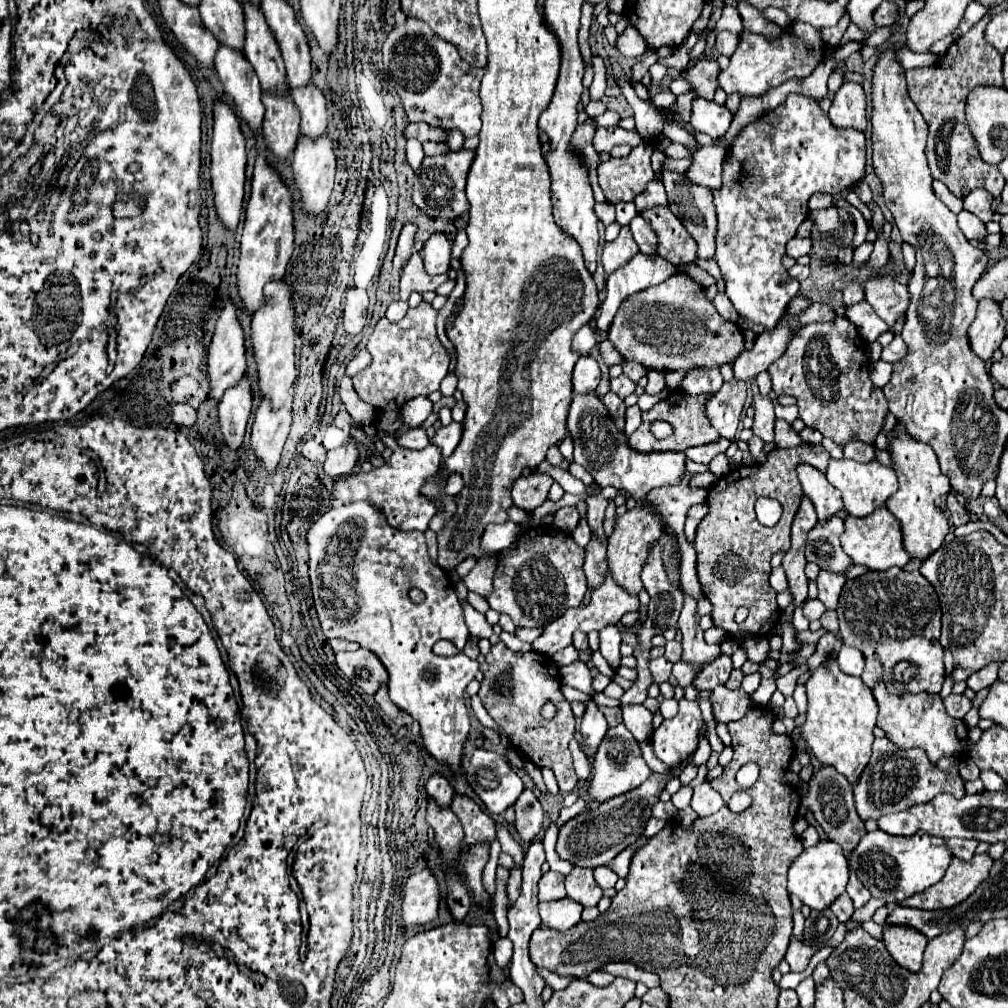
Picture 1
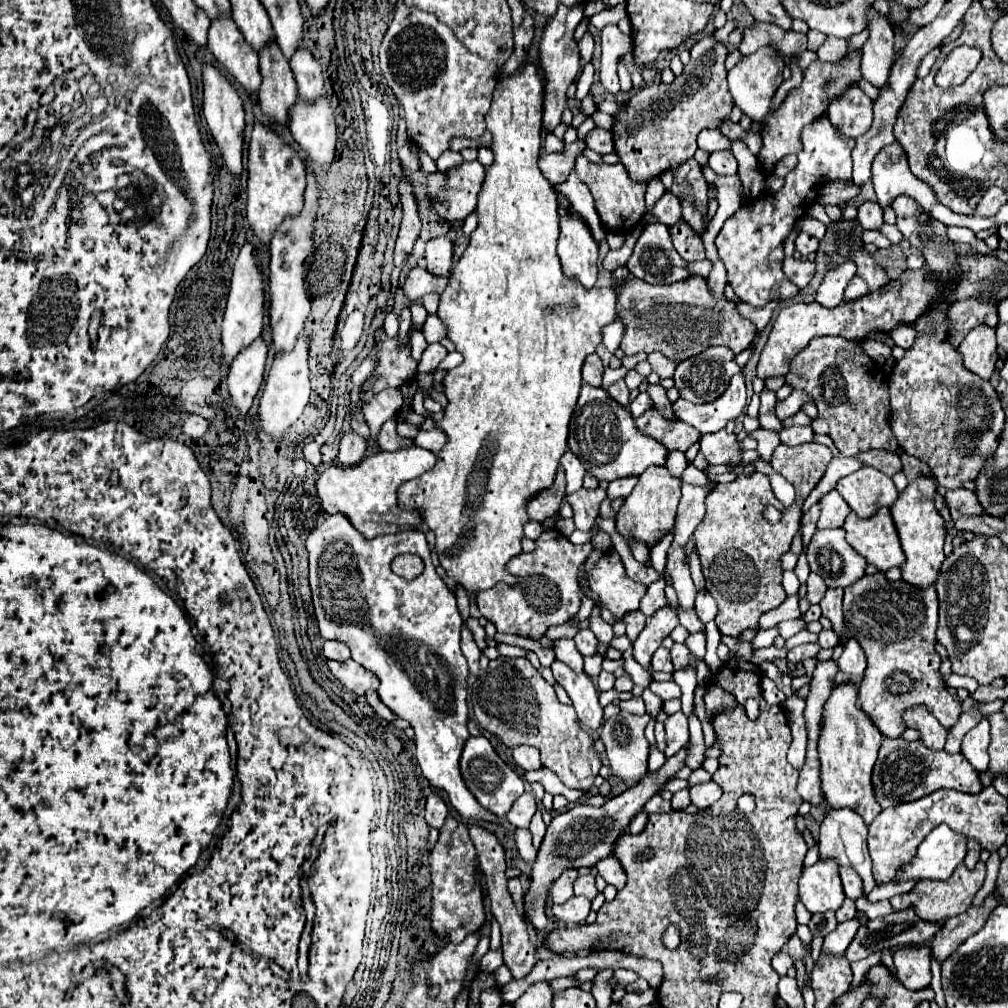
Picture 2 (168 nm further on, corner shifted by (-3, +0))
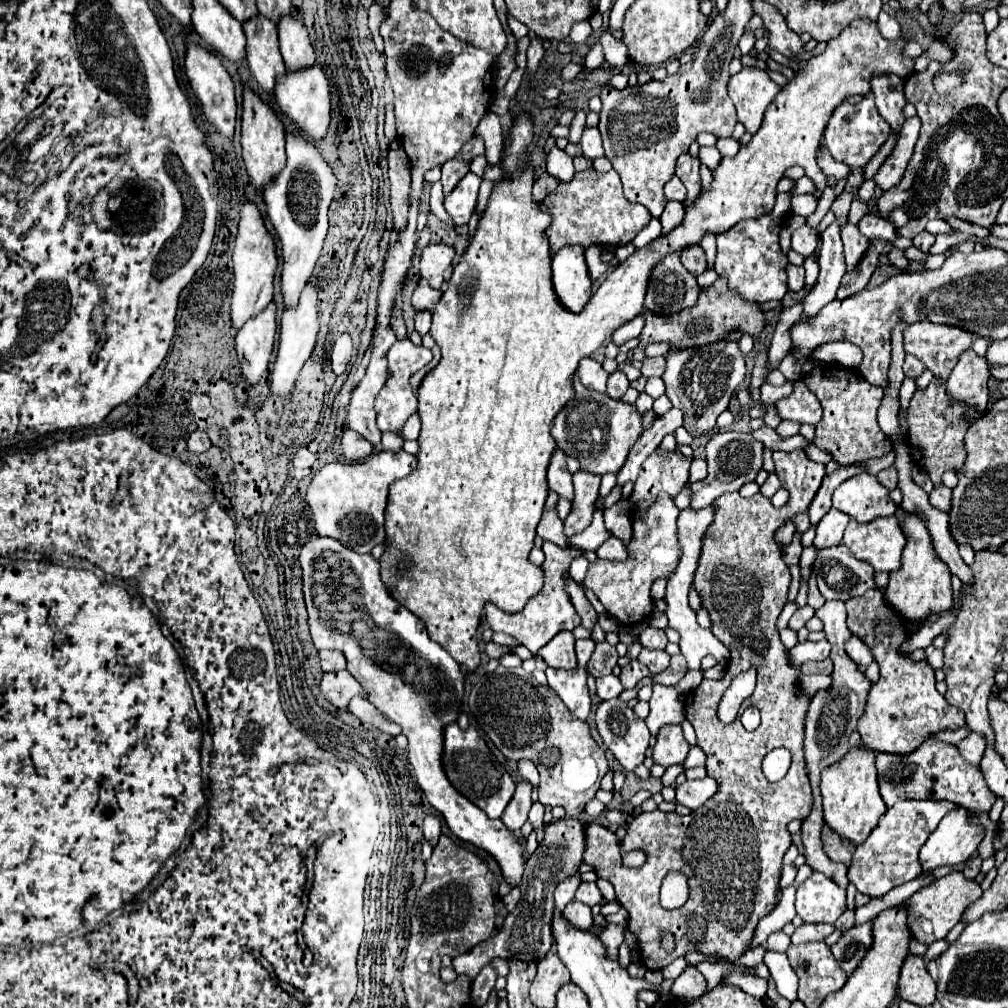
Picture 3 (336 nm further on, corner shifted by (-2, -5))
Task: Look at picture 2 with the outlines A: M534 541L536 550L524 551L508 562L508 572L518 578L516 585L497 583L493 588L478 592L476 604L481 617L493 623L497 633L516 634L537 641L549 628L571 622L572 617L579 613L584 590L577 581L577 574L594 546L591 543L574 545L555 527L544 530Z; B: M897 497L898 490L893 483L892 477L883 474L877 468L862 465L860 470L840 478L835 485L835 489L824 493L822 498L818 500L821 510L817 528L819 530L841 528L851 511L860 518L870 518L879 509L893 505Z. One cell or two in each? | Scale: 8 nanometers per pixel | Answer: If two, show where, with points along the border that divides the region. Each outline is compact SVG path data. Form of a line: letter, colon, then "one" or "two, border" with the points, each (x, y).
A: one
B: two, border (833, 489), (842, 499), (851, 510)

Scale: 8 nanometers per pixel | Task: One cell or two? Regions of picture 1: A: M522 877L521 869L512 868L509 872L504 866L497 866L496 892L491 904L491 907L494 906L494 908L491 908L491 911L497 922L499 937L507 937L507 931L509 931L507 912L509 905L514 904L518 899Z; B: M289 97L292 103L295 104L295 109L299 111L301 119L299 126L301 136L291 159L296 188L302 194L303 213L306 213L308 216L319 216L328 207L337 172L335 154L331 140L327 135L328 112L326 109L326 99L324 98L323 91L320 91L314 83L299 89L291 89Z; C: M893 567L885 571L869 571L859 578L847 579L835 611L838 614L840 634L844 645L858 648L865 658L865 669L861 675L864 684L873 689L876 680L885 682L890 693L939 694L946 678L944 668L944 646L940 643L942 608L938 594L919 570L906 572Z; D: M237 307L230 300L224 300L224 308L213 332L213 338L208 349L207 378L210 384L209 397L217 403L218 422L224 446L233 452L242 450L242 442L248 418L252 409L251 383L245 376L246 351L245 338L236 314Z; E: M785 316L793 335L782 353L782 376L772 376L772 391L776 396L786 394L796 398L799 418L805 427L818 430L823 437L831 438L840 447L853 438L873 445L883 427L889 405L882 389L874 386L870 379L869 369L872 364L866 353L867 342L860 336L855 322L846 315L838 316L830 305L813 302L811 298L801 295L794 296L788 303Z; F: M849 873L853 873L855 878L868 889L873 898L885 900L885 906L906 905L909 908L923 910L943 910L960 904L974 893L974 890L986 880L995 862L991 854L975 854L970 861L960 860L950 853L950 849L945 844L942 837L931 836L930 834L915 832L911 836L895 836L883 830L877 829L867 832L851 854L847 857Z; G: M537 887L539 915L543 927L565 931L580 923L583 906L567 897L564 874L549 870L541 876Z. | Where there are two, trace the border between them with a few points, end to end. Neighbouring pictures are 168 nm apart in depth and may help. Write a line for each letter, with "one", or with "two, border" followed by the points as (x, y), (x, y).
A: two, border (509, 872), (506, 879), (506, 893), (509, 904)
B: two, border (326, 135), (324, 134), (317, 140), (301, 136)
C: one
D: two, border (244, 375), (234, 387), (229, 388), (222, 395), (221, 400), (217, 403)
E: two, border (813, 302), (798, 318), (803, 324), (829, 320), (837, 315)
F: two, border (953, 856), (945, 872), (935, 883), (929, 888), (914, 893), (901, 904)
G: two, border (566, 897), (552, 900), (539, 901)

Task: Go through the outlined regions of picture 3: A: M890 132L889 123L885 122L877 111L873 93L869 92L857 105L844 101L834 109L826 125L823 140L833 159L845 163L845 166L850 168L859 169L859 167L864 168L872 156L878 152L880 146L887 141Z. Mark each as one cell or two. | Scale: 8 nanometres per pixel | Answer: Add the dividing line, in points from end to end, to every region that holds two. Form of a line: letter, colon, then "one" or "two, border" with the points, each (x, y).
A: one

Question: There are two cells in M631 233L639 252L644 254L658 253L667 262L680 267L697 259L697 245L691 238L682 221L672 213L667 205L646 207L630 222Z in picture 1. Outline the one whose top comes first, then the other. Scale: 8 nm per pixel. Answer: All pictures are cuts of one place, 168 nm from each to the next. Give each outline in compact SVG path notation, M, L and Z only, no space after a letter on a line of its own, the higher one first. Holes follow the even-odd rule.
M667 205L646 207L638 214L651 226L657 238L657 253L680 267L697 259L697 245L682 221Z
M640 215L635 216L630 222L631 233L636 244L638 244L639 252L644 254L657 253L657 238L652 230Z

